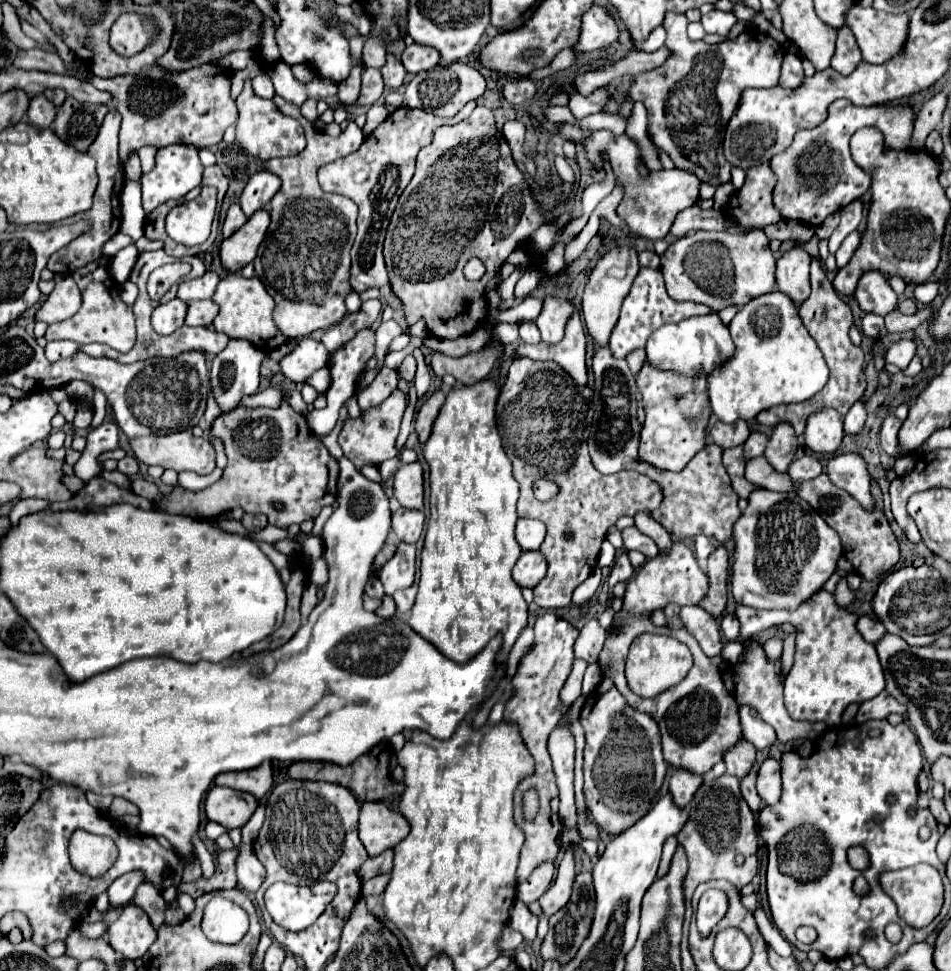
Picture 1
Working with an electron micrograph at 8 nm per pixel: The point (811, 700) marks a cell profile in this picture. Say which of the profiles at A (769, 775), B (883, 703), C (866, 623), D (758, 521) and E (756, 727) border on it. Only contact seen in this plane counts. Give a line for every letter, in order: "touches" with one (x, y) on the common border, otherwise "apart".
A: apart
B: touches (872, 697)
C: touches (861, 633)
D: touches (799, 605)
E: apart

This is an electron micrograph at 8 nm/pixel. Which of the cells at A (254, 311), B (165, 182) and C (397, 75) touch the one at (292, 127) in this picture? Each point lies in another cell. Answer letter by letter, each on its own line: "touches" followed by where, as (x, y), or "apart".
A: apart
B: apart
C: apart

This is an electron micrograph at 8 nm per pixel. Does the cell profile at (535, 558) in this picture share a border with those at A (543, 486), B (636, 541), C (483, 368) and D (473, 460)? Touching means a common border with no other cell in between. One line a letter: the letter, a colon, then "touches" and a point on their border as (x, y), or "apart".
A: apart
B: apart
C: apart
D: touches (512, 574)

